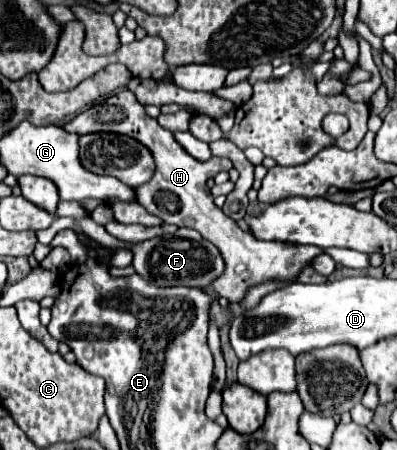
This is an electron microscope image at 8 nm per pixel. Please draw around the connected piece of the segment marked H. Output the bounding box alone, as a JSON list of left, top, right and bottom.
[65,89,321,303]

